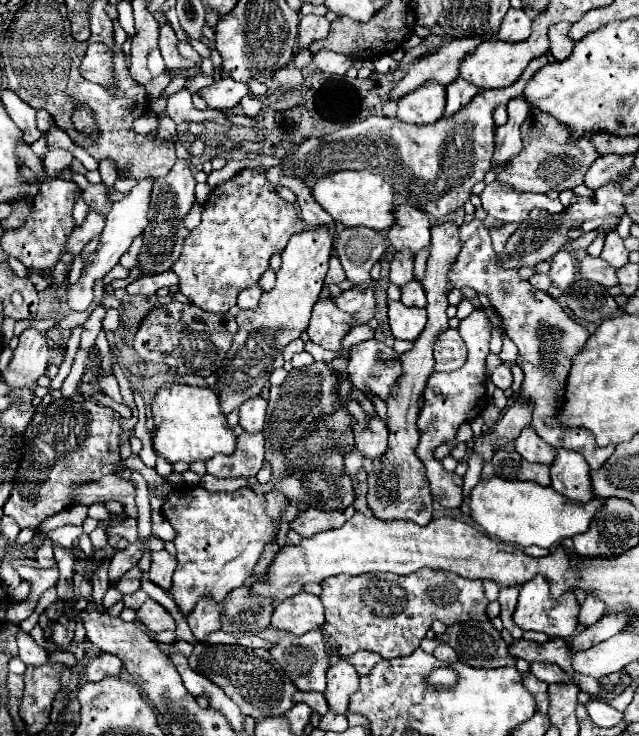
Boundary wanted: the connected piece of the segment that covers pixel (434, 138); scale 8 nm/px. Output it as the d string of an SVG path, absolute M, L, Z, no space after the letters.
M550 52L530 60L522 76L506 88L500 90L480 90L468 106L450 118L442 118L434 124L410 124L398 118L378 118L370 116L364 122L350 124L338 132L324 134L320 138L312 136L302 142L294 152L290 152L280 166L268 170L268 180L282 188L280 176L300 178L308 188L316 184L318 178L330 176L338 170L372 170L384 174L396 192L398 204L408 204L418 210L442 218L444 214L464 206L470 200L472 186L482 182L486 172L492 168L494 154L494 120L492 110L508 100L522 96L526 82L548 64Z

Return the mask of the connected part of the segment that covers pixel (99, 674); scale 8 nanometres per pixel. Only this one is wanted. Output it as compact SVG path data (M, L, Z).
M102 652L100 656L96 656L92 662L86 664L84 668L84 678L86 680L102 680L106 676L118 676L118 672L122 670L122 662L118 656Z

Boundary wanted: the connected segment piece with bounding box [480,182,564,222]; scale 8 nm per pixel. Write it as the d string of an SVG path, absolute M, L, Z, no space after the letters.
M486 184L480 194L484 212L504 220L504 222L524 222L534 208L543 208L550 213L560 213L564 206L560 200L550 200L546 194L516 192L504 184Z

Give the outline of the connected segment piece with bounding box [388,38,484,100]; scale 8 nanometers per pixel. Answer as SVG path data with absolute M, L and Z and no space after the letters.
M460 38L460 40L450 40L436 52L424 54L418 58L412 68L406 72L406 76L390 90L388 98L400 100L408 92L428 84L428 82L438 82L442 86L448 86L458 78L458 62L472 52L484 38Z

